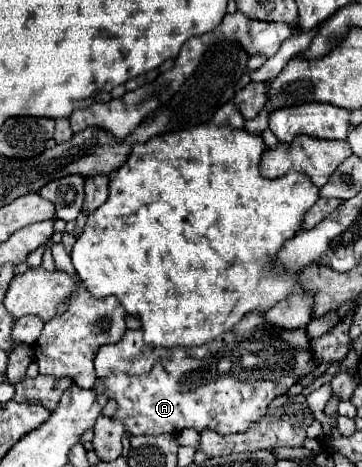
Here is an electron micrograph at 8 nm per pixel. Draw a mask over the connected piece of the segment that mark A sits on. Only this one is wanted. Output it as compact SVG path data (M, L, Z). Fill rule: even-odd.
M259 313L243 317L231 331L223 333L219 341L211 341L211 345L205 345L203 349L151 349L147 345L139 345L139 339L141 329L127 329L119 343L103 345L95 353L95 391L107 393L111 399L115 397L115 419L119 419L125 425L125 431L131 435L177 435L185 427L193 427L197 431L211 427L219 433L245 431L251 423L263 417L267 405L275 397L287 393L287 389L315 365L309 353L305 329L295 333L275 329L273 325L267 325Z

